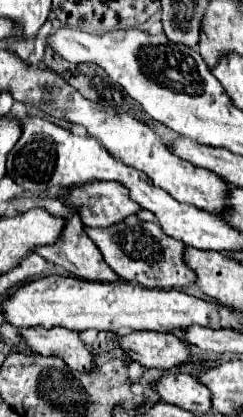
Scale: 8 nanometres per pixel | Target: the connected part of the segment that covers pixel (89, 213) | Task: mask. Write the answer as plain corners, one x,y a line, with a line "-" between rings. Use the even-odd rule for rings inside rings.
101,180
85,182
73,188
63,202
77,208
85,226
97,228
109,228
139,210
139,206
129,200
129,190
125,190
125,186

